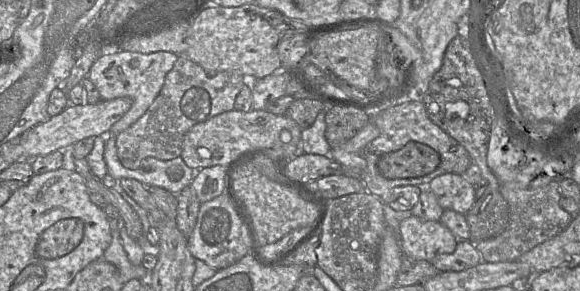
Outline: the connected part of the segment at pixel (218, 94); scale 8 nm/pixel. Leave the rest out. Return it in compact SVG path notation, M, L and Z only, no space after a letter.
M185 54L178 55L173 68L166 75L163 87L148 110L129 128L116 136L117 155L120 163L128 169L138 169L143 159L152 157L168 161L181 156L185 134L196 124L216 115L234 109L235 99L244 86L244 75L238 72L223 71L209 75L200 65Z

